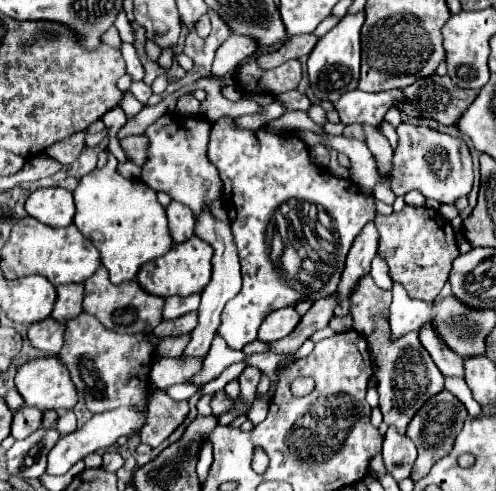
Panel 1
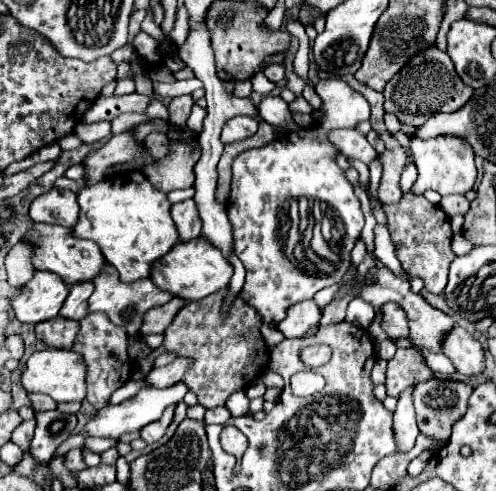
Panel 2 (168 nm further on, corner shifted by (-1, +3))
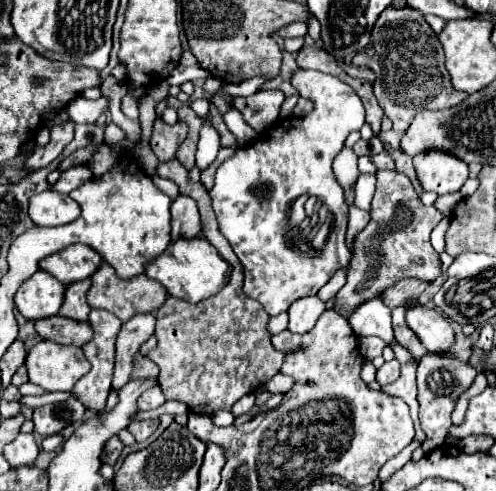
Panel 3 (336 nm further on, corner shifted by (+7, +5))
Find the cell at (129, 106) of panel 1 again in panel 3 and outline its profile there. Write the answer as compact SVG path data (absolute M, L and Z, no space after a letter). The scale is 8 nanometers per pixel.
M84 163L82 165L74 165L74 167L70 167L70 169L66 169L62 173L62 177L58 179L56 185L52 185L52 189L58 191L58 193L70 193L70 191L74 191L76 187L80 187L84 181L88 181L92 177L94 175L92 175L90 165L84 165Z

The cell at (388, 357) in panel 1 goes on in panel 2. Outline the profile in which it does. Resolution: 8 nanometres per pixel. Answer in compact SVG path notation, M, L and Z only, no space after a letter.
M398 349L396 355L388 361L386 371L386 389L388 395L398 397L406 387L416 381L426 381L434 377L434 373L420 361L420 353L416 349Z

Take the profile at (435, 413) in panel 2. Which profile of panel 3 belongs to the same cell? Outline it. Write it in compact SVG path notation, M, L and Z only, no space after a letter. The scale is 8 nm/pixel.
M426 353L418 361L418 371L416 371L416 383L418 383L418 403L420 403L420 423L426 433L426 441L422 443L422 449L428 453L444 443L444 437L448 435L448 427L452 425L450 413L456 407L456 399L472 385L476 377L476 369L470 363L462 363L454 357L442 357L442 355L432 355Z

